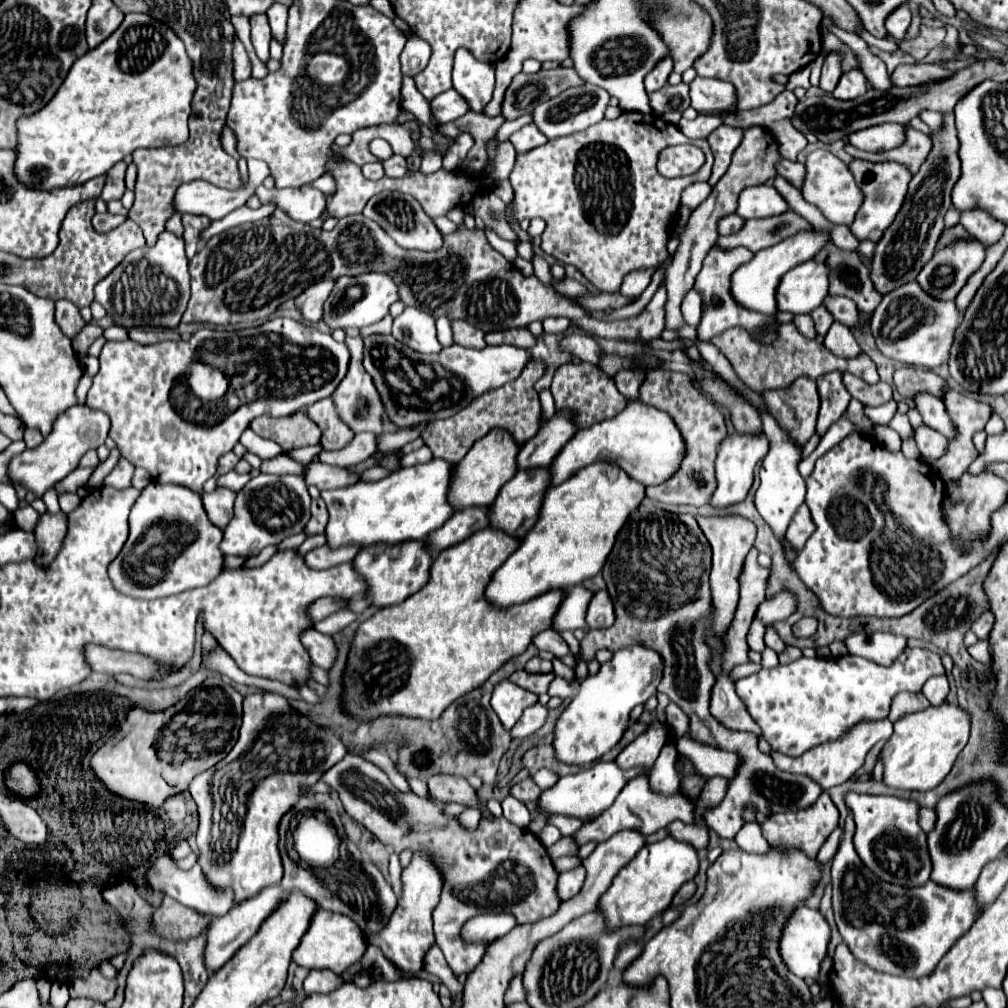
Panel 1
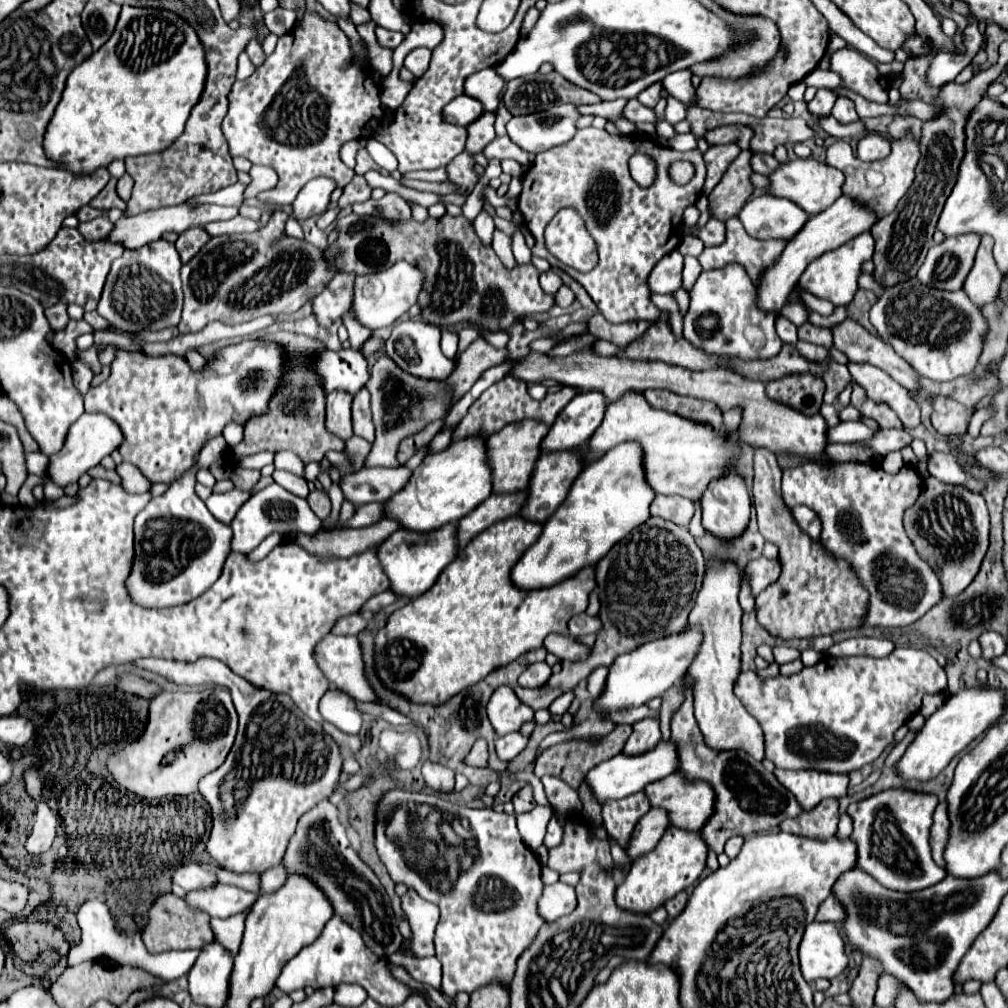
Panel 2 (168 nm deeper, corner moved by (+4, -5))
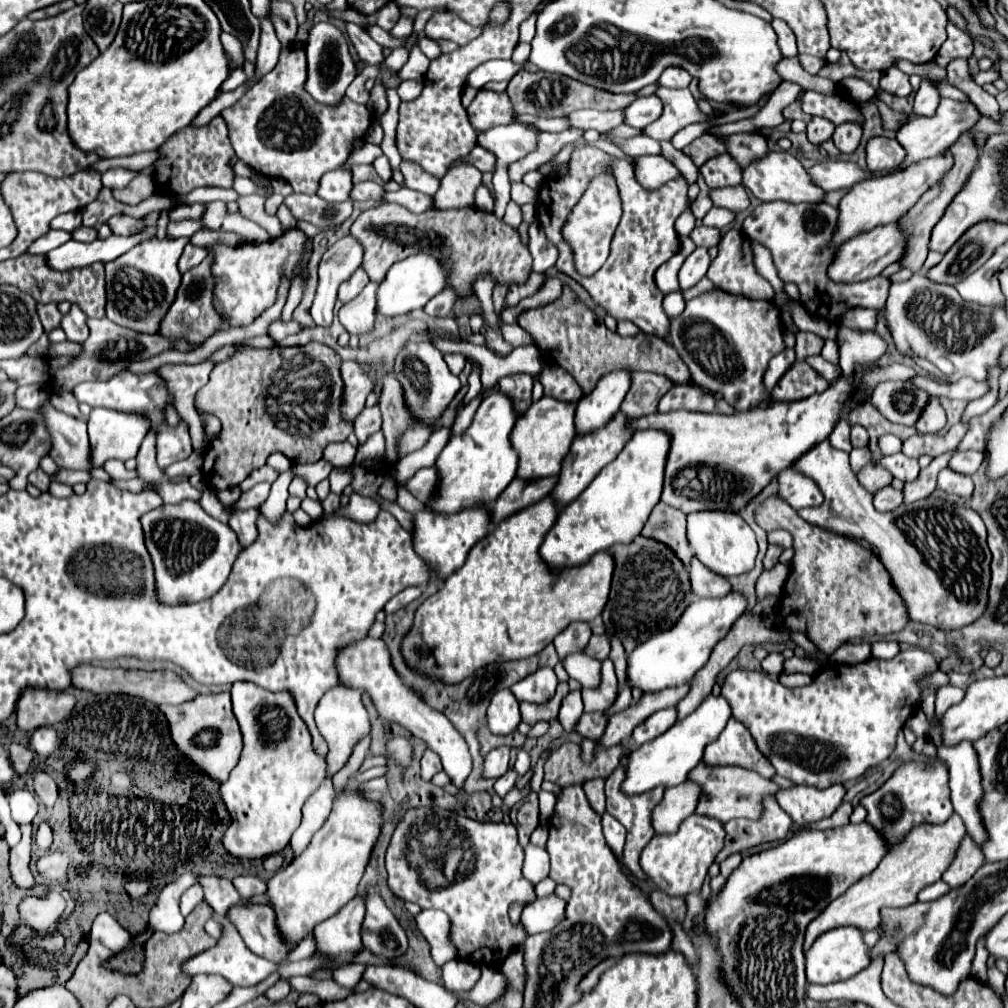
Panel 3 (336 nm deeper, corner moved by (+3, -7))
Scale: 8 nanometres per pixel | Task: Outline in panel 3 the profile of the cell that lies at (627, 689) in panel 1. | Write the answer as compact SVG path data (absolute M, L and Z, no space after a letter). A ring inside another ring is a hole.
M728 593L720 599L696 599L680 617L680 621L664 633L654 635L638 645L628 657L628 685L642 693L656 693L668 687L690 683L692 677L706 665L712 647L728 633L734 621L744 613L746 599L738 593Z

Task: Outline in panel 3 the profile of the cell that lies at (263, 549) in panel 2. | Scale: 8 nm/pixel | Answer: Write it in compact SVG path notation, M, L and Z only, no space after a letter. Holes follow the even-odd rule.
M290 471L280 473L280 475L278 475L278 479L272 483L270 497L268 497L268 499L266 499L266 503L260 507L260 509L262 509L262 513L264 513L264 517L266 517L272 525L276 525L276 523L282 519L284 511L286 511L288 485L290 485L290 481L292 481L292 479L294 479L294 475L292 475Z

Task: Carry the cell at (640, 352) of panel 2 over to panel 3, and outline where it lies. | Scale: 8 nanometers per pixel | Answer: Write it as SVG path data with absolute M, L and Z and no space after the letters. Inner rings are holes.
M570 287L564 289L560 301L522 313L518 325L524 327L534 337L536 347L556 349L554 355L556 363L564 367L568 373L572 373L572 377L584 389L584 395L590 393L590 389L594 389L600 377L616 369L662 373L670 377L676 385L690 381L690 369L666 339L648 333L638 333L634 337L620 337L618 333L606 329L604 321L596 317L584 303L580 303ZM616 363L650 363L650 365L616 365Z

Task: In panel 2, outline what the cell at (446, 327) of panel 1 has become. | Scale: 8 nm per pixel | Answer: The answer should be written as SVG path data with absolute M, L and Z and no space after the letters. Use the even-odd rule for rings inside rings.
M449 329L441 331L441 349L443 349L443 355L447 359L451 359L451 361L457 359L457 341L459 341L457 333L453 333Z

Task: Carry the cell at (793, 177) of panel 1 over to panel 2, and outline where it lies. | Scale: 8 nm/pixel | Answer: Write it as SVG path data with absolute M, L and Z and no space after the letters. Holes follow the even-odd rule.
M751 151L751 167L755 173L769 175L777 165L777 159L771 153L755 153Z

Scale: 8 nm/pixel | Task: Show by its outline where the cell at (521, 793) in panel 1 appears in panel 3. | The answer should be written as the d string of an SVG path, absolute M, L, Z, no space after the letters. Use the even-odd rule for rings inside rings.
M530 793L510 809L510 819L518 829L520 845L530 841L532 831L538 827L538 795Z

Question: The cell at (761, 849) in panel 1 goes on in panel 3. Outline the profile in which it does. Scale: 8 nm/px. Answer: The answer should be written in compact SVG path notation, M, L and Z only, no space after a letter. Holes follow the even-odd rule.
M734 853L734 855L726 857L726 859L720 863L720 873L722 873L724 877L728 877L728 875L740 865L740 861L742 861L742 855L740 855L740 853Z

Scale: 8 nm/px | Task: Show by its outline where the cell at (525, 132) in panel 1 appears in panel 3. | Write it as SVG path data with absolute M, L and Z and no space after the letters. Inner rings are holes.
M474 147L466 157L462 157L460 161L470 161L472 165L476 165L482 173L484 171L494 171L496 169L496 155L490 153L488 149L482 149L482 147Z

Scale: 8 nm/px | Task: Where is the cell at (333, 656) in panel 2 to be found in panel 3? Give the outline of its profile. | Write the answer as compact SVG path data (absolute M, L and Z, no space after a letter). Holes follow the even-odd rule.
M364 637L362 641L354 641L350 645L346 645L344 649L340 649L340 653L336 653L336 671L340 673L340 681L346 687L352 689L360 689L360 693L368 695L378 711L380 717L384 717L390 723L398 723L400 727L404 727L406 731L410 731L414 737L422 739L428 749L432 749L434 753L440 755L444 771L450 775L452 783L462 787L464 779L468 777L470 769L472 769L472 757L468 753L468 745L464 741L464 737L460 737L460 733L454 729L454 725L436 709L424 705L396 675L396 671L390 665L390 653L384 645L382 639L372 639L372 637Z

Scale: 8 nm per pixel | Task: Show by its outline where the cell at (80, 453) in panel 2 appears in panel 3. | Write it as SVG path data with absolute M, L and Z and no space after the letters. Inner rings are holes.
M92 409L88 417L88 439L90 439L90 465L92 469L102 467L108 459L132 459L136 457L144 435L148 433L150 425L144 417L132 417L124 413L112 413L110 409Z

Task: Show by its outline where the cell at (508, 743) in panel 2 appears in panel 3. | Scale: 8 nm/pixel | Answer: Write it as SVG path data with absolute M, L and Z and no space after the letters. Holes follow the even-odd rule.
M496 747L486 755L484 761L484 775L486 777L502 777L508 769L508 759L510 759L510 747Z

